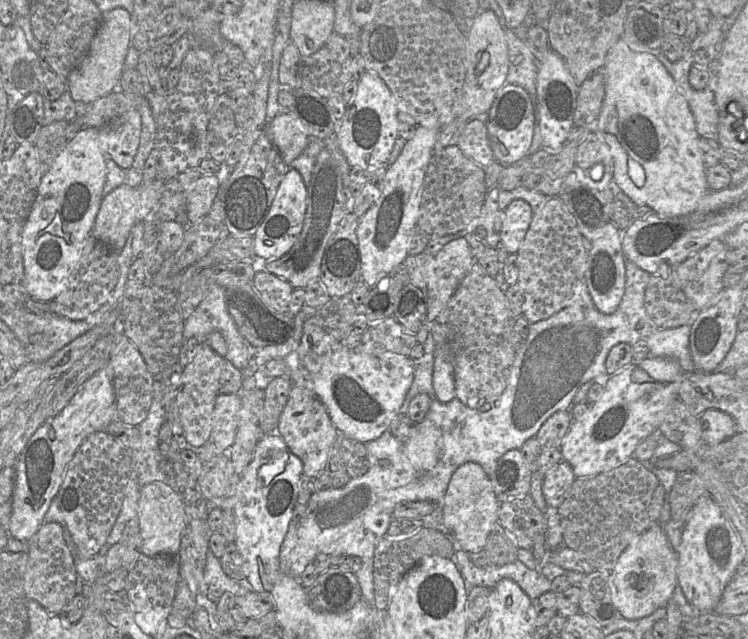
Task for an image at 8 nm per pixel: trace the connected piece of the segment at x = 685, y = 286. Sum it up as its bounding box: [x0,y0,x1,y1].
[671,240,730,311]

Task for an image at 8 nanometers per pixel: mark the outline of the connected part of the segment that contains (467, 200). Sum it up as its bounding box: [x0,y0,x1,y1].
[417,145,488,238]

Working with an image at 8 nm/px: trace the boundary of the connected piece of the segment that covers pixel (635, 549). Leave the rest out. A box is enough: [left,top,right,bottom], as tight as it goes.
[610,525,678,619]

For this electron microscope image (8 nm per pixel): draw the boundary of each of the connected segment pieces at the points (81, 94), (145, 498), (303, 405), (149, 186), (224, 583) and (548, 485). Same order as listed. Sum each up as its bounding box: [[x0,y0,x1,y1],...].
[[66,8,131,104],[137,481,188,556],[277,385,338,478],[93,178,164,253],[197,550,251,616],[542,461,576,509]]

